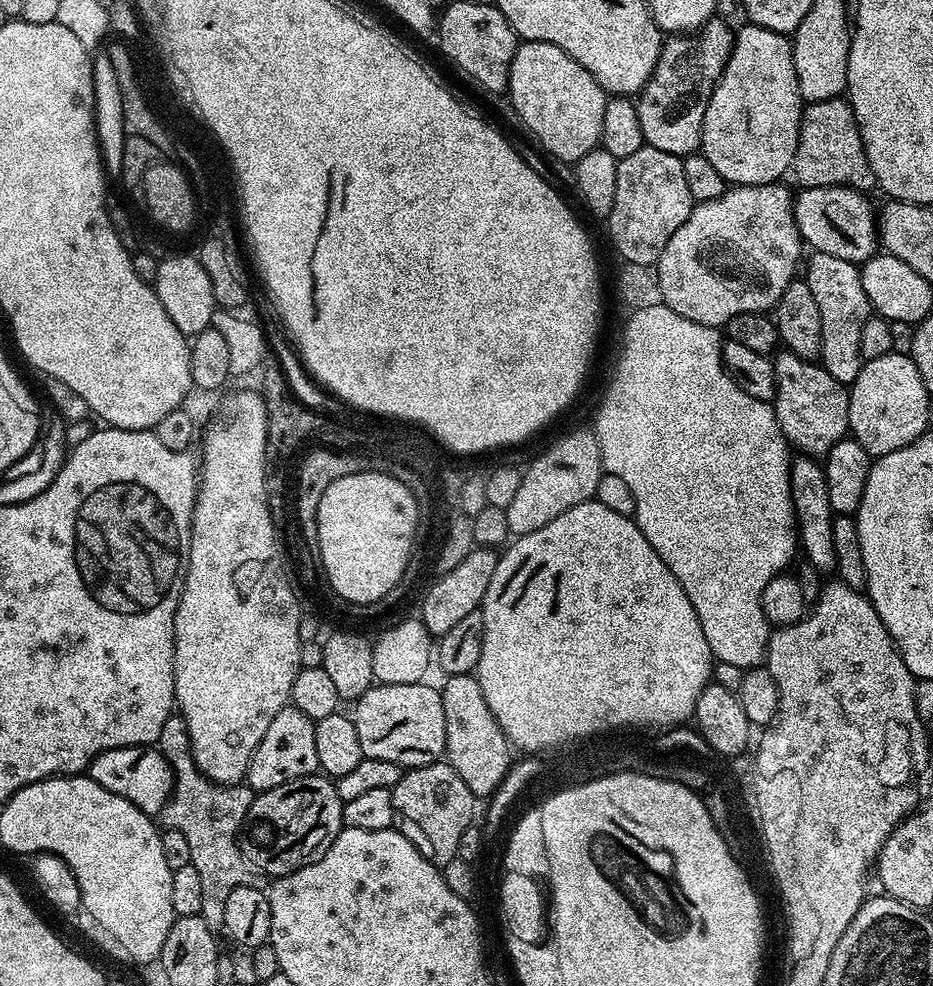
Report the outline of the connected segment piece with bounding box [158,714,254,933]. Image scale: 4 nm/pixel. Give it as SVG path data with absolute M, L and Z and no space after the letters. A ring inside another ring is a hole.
M173 714L168 717L166 726L162 726L162 734L158 741L160 753L170 762L172 767L172 797L166 802L166 806L158 813L159 819L164 819L163 827L165 829L173 828L178 830L178 834L184 835L187 844L190 846L190 864L194 866L194 870L198 870L200 881L202 882L202 910L200 917L206 922L206 926L210 931L219 933L224 927L224 919L226 918L226 898L230 898L230 893L235 888L247 885L249 861L246 859L245 853L242 851L242 840L236 835L239 834L240 828L245 827L248 820L248 811L252 805L252 797L254 795L247 783L238 784L215 784L210 778L200 775L200 771L196 768L196 763L192 757L192 743L188 737L186 730L186 722L184 717L179 714Z

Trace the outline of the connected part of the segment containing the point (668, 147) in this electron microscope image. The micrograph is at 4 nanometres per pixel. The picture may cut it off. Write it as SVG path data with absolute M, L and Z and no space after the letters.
M713 18L691 34L672 34L663 41L654 74L635 101L645 144L681 158L697 151L708 95L716 88L732 53L733 29Z

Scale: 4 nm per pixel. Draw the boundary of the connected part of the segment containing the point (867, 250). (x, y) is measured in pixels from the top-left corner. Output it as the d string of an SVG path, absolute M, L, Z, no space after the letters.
M842 186L800 188L792 201L794 222L800 231L800 239L809 244L812 252L830 254L830 258L846 258L857 266L878 252L878 212L862 192Z

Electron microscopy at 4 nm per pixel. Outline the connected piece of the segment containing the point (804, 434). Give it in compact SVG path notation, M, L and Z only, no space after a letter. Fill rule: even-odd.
M787 350L777 351L772 365L776 371L774 407L778 426L782 426L782 434L797 453L813 458L827 457L829 450L849 435L849 389L830 378L823 364L798 358L798 354Z

